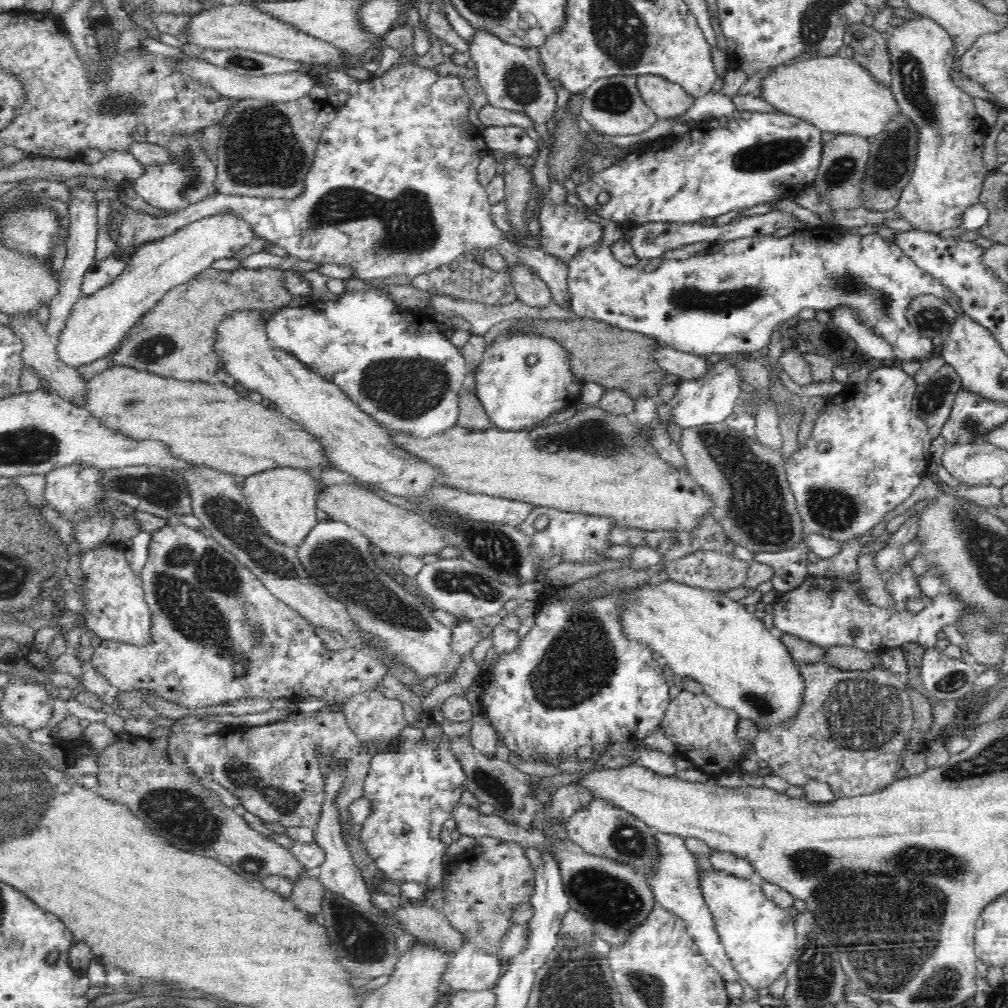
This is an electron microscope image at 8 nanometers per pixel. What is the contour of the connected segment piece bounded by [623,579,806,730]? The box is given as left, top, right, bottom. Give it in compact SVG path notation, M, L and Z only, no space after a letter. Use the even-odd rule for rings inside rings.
M674 580L667 581L652 581L644 584L644 586L636 586L636 588L628 588L631 590L631 597L627 598L627 608L623 614L624 627L626 627L628 637L632 637L638 641L648 643L652 650L664 657L671 671L674 672L677 678L690 677L703 686L703 692L712 697L712 700L724 707L725 709L733 710L741 719L752 721L759 730L772 730L776 726L788 725L788 722L795 718L796 714L802 710L804 706L804 692L806 692L806 679L800 674L799 665L794 661L791 651L784 645L780 635L773 630L768 630L764 627L763 621L756 618L747 608L741 605L739 601L729 599L724 592L714 589L696 588Z

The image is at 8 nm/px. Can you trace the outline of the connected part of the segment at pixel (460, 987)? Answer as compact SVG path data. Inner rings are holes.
M470 943L454 955L439 978L442 991L494 990L500 980L502 959L476 951Z

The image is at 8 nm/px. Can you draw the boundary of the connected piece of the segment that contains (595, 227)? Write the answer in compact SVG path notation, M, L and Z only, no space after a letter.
M546 203L539 209L538 220L541 226L539 248L558 257L560 261L567 263L581 248L602 241L604 226L600 222L590 220L579 206Z

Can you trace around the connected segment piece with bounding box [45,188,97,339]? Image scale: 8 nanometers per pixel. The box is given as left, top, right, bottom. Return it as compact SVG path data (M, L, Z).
M70 188L74 193L74 200L69 204L69 236L67 238L67 255L64 267L59 274L60 290L53 298L49 306L49 320L46 322L45 330L48 335L58 338L60 331L64 330L64 323L72 305L82 296L81 284L90 265L94 262L94 252L96 252L96 230L97 230L97 205L95 193L83 188Z

